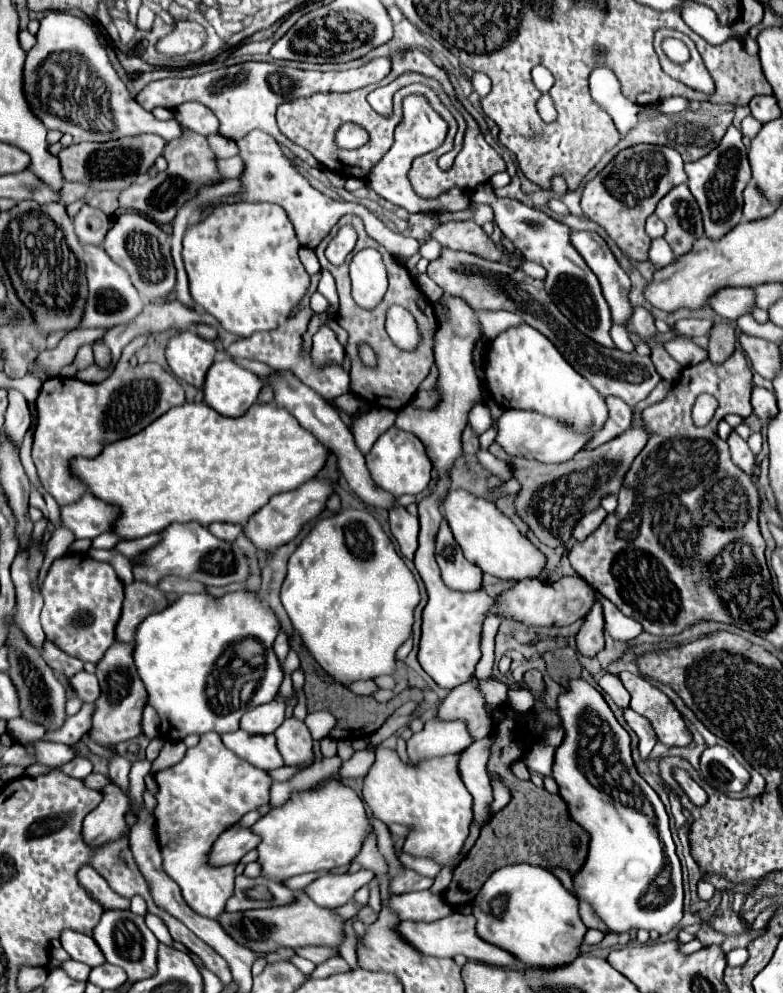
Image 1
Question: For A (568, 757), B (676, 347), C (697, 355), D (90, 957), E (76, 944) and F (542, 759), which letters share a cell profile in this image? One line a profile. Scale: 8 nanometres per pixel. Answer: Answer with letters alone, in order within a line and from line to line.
A
B C
D E
F

